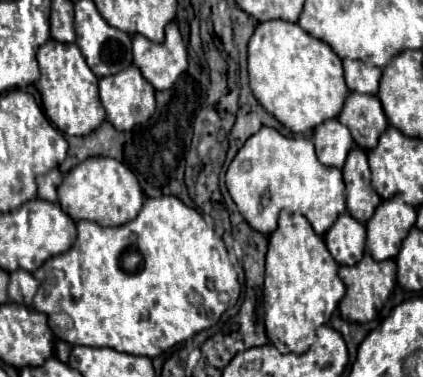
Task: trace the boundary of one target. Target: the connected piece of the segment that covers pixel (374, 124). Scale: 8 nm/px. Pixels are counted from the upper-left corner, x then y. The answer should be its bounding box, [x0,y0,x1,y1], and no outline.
[337,92,387,150]

